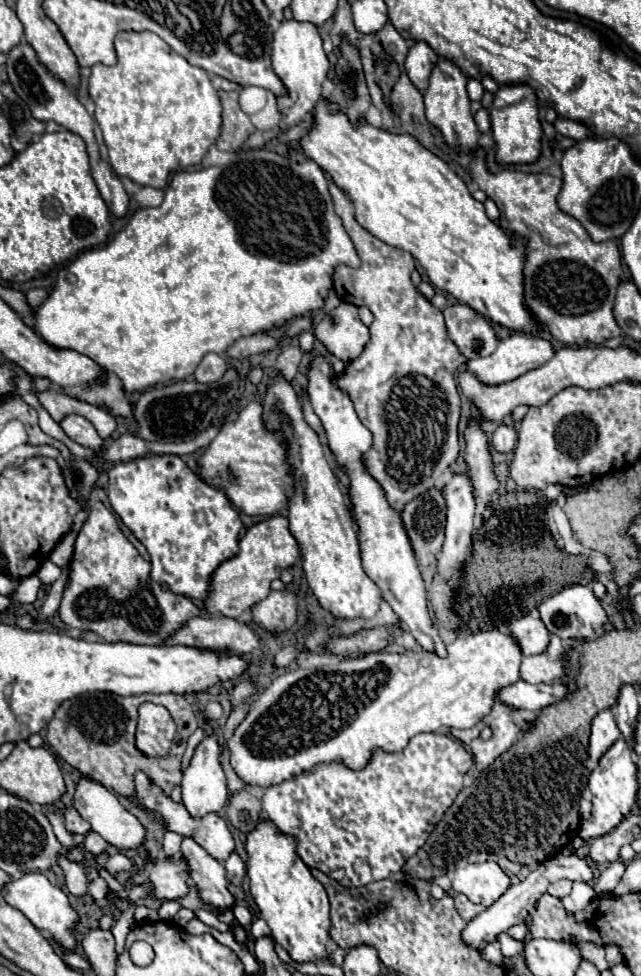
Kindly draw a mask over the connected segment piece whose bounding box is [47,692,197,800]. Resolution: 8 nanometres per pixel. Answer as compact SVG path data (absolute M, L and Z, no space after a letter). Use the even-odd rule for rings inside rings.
M101 692L97 700L91 700L91 702L83 704L79 700L67 700L57 708L53 720L47 726L47 742L51 744L51 748L65 762L75 766L81 774L91 776L93 780L101 782L105 788L111 788L115 794L127 800L137 798L137 790L133 788L133 776L139 770L145 772L149 780L153 780L153 784L157 784L161 792L165 792L165 796L169 796L171 790L181 782L181 776L183 776L181 760L187 748L187 740L197 730L195 714L189 702L185 700L185 696L171 694L171 692L169 694L139 694L139 696L117 696L117 694ZM147 700L155 704L163 704L171 712L177 724L177 734L171 746L171 754L167 754L165 758L147 758L135 748L137 708L141 702L147 702ZM81 708L87 708L87 716L85 712L81 712Z

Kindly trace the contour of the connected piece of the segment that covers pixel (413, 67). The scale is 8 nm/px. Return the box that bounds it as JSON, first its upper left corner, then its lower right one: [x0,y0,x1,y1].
[405,42,439,92]

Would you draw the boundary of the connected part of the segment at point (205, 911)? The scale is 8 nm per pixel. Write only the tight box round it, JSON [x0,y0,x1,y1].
[195,908,229,932]

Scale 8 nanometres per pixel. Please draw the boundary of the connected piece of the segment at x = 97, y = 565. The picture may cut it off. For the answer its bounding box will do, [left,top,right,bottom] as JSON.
[59,500,201,644]

